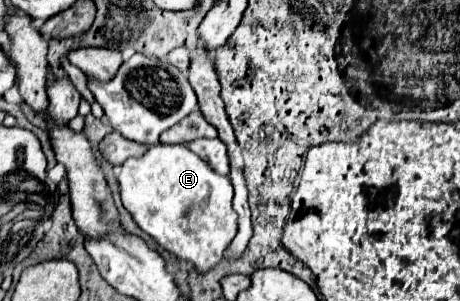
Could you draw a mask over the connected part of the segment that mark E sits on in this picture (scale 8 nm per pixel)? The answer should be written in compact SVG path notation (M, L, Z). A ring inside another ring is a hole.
M152 144L144 156L130 158L118 172L124 208L132 214L134 222L156 240L158 246L190 262L202 274L222 260L226 246L238 232L238 216L232 210L232 184L228 176L214 172L202 158L182 144Z

